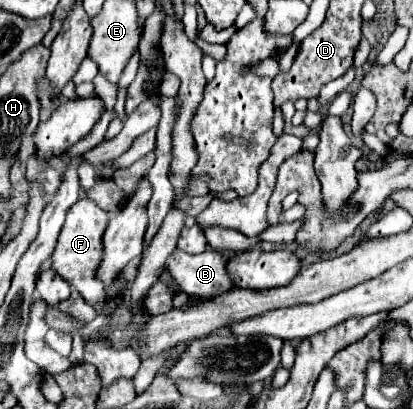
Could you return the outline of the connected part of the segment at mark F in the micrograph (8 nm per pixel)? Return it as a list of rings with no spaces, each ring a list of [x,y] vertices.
[[[80,198],[66,214],[66,222],[60,230],[60,236],[58,236],[58,244],[54,248],[54,254],[50,256],[52,260],[52,270],[58,272],[70,286],[74,286],[88,304],[96,306],[98,302],[106,302],[110,296],[118,294],[126,280],[118,278],[112,288],[106,292],[104,290],[104,284],[96,278],[96,266],[100,264],[100,258],[102,258],[102,234],[106,230],[106,222],[108,222],[108,214],[98,208],[96,202],[92,202],[90,198]]]

